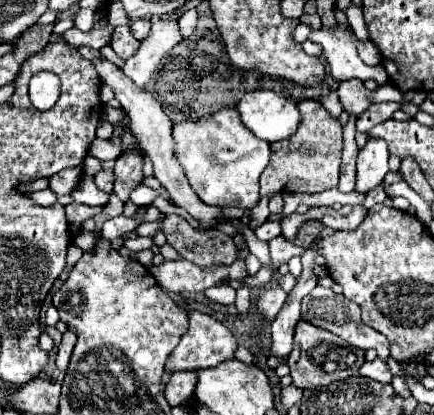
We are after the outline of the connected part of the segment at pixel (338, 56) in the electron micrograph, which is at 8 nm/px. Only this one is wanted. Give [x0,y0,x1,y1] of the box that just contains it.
[308,24,387,84]

